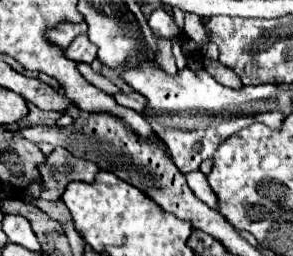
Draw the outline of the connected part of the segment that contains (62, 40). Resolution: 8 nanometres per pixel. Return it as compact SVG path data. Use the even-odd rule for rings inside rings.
M63 21L63 23L55 25L55 28L47 29L45 39L65 50L78 35L85 34L87 30L88 26L85 23L67 23L67 21Z

